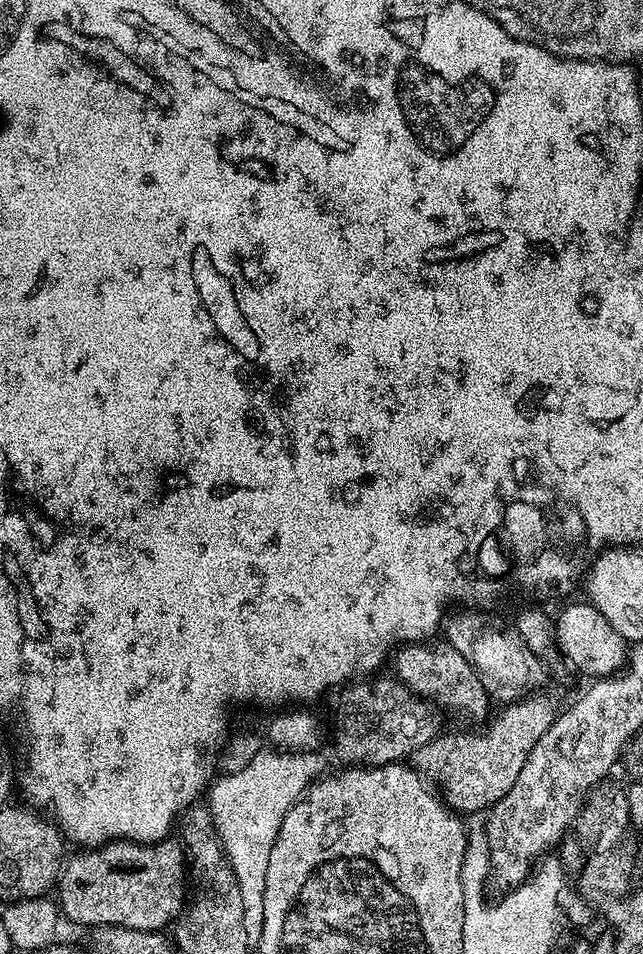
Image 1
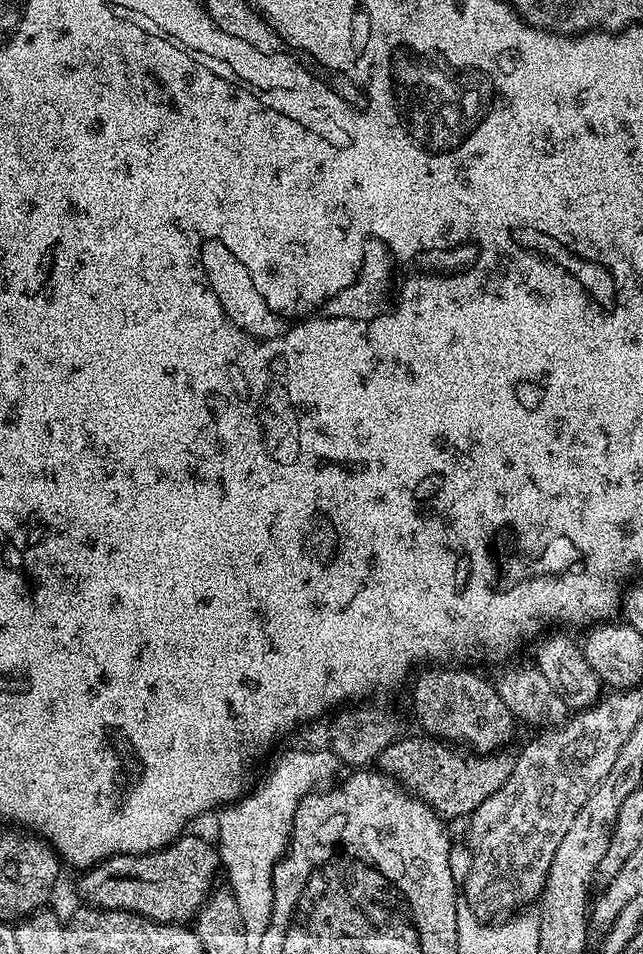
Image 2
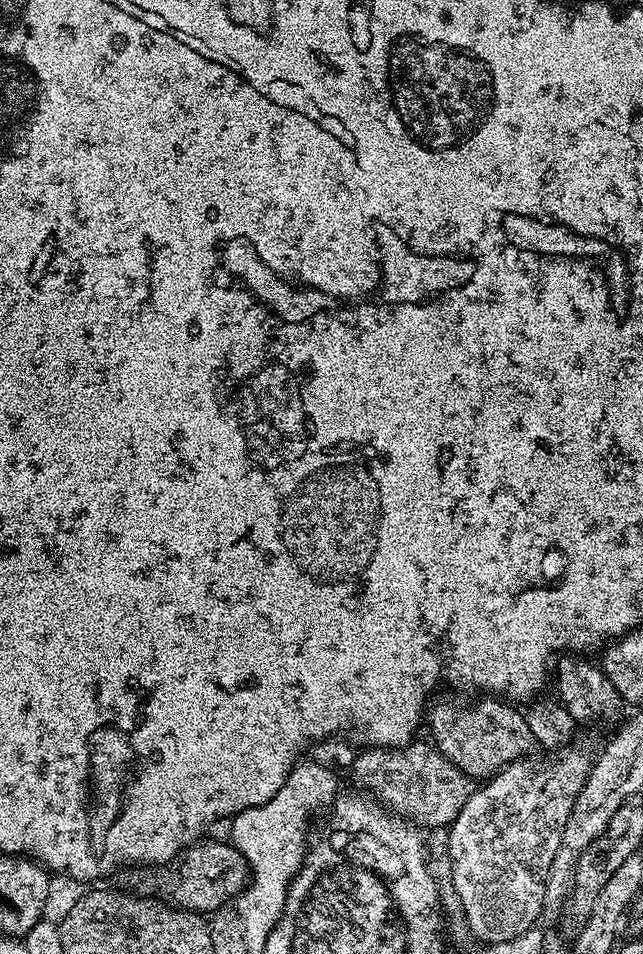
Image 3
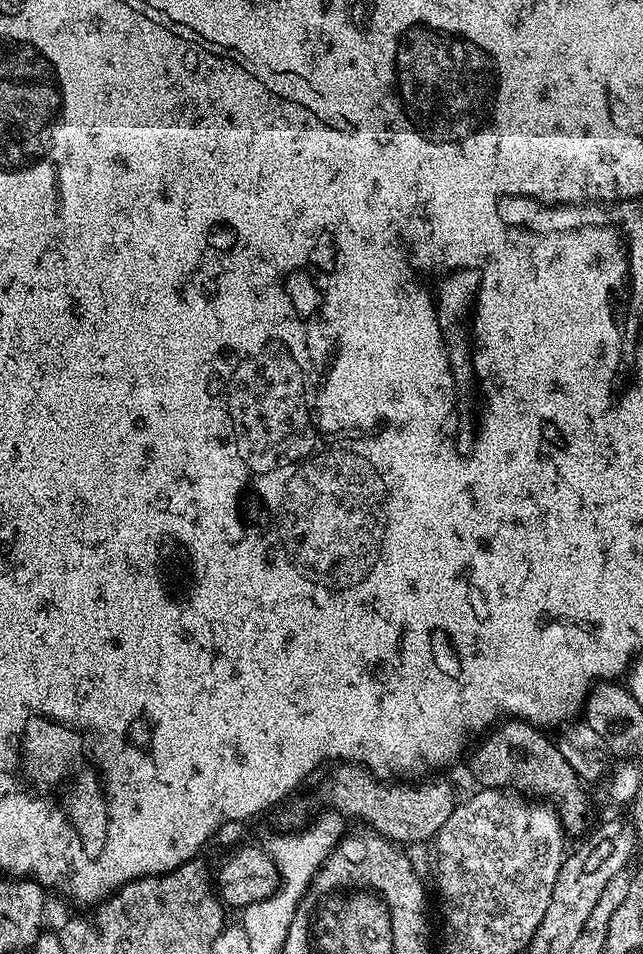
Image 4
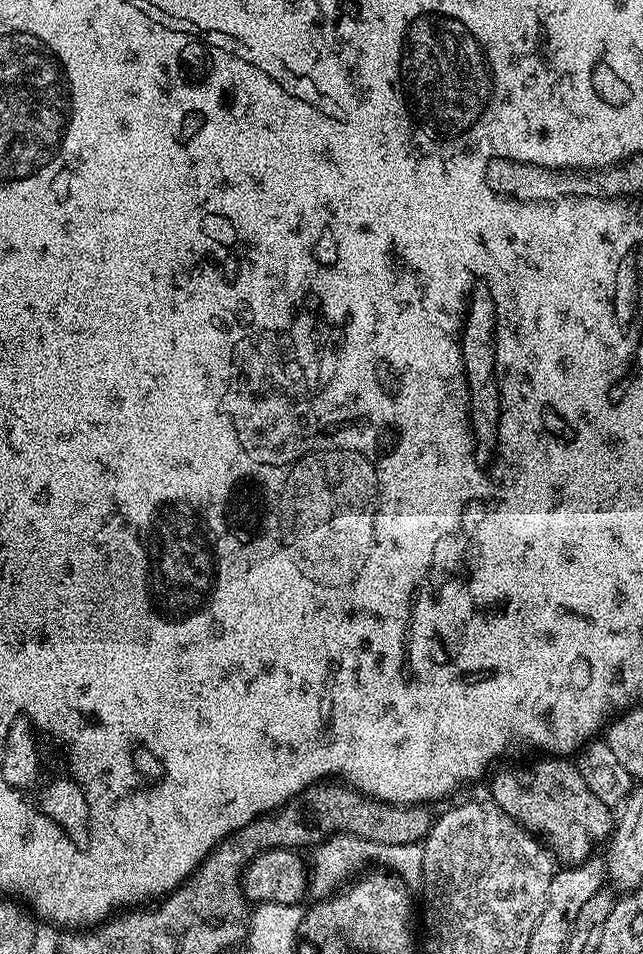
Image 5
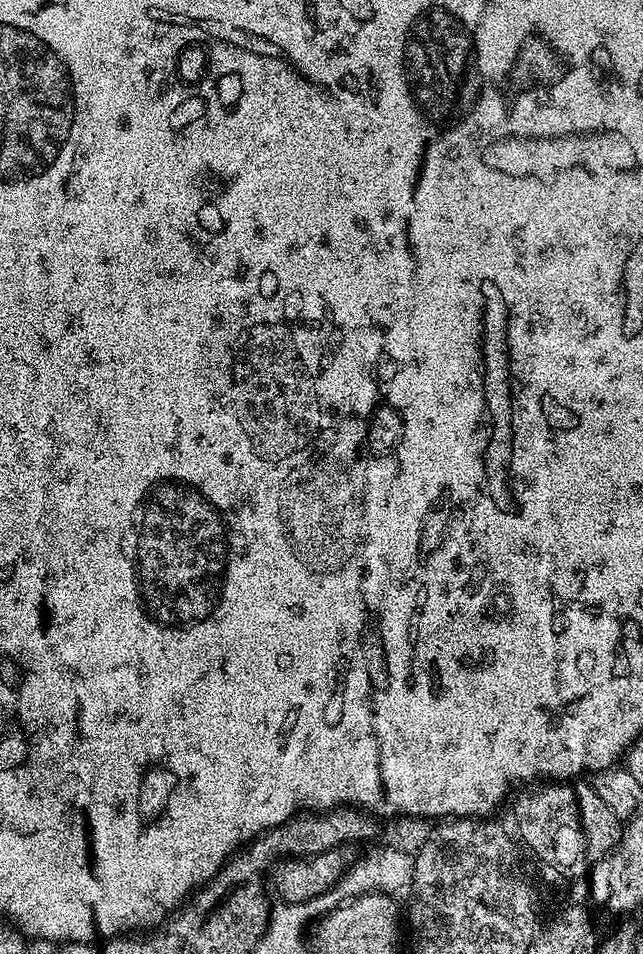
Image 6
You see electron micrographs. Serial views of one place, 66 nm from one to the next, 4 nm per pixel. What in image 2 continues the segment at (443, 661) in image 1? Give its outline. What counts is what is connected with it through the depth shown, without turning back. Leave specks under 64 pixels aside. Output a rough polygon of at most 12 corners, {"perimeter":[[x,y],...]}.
{"perimeter":[[428,666],[411,681],[421,729],[476,754],[518,721],[495,683]]}

